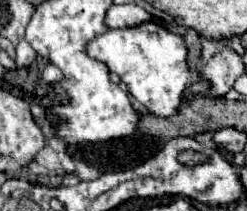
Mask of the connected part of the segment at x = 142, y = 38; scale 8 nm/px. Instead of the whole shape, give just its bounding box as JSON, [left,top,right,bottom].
[86,21,200,117]

